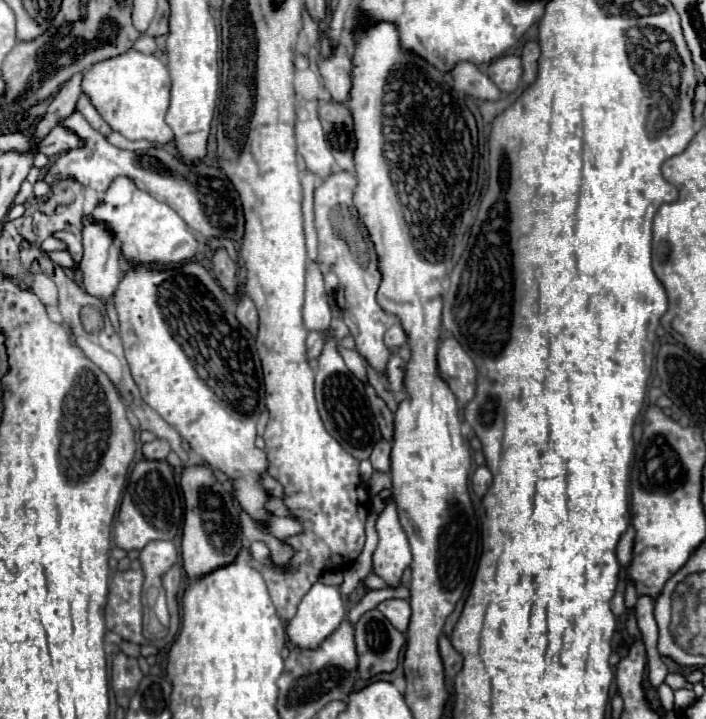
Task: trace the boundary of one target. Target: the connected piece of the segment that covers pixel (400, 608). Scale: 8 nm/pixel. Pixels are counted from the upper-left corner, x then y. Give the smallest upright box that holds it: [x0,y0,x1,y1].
[380,600,410,632]

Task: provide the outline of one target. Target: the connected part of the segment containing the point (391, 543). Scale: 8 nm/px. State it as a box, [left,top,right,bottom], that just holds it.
[374,498,412,588]

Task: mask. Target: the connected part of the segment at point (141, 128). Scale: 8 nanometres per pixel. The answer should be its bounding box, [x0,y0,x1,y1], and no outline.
[82,50,174,146]

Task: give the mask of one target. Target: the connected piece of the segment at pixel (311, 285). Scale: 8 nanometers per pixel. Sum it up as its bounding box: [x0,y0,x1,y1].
[304,262,330,330]

